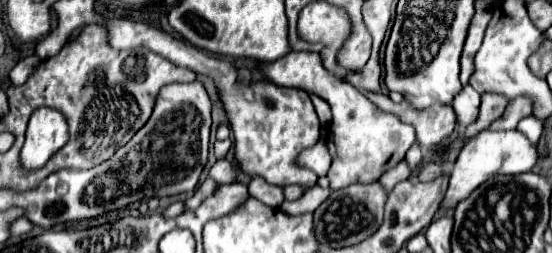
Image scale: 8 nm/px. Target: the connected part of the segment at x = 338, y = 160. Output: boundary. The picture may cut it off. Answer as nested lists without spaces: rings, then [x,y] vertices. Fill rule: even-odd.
[[[290,52],[284,58],[268,64],[266,76],[278,86],[298,88],[308,94],[316,94],[330,104],[332,122],[330,122],[327,143],[320,140],[316,146],[304,150],[298,162],[314,170],[318,176],[326,176],[328,172],[327,177],[330,178],[330,186],[334,190],[350,186],[352,182],[378,180],[388,168],[394,168],[404,158],[408,148],[416,142],[412,126],[400,122],[400,118],[396,118],[394,114],[386,114],[388,112],[377,108],[363,92],[356,90],[354,86],[346,86],[346,82],[328,74],[318,54]],[[326,144],[328,150],[326,150]],[[330,156],[332,156],[331,166]]]

